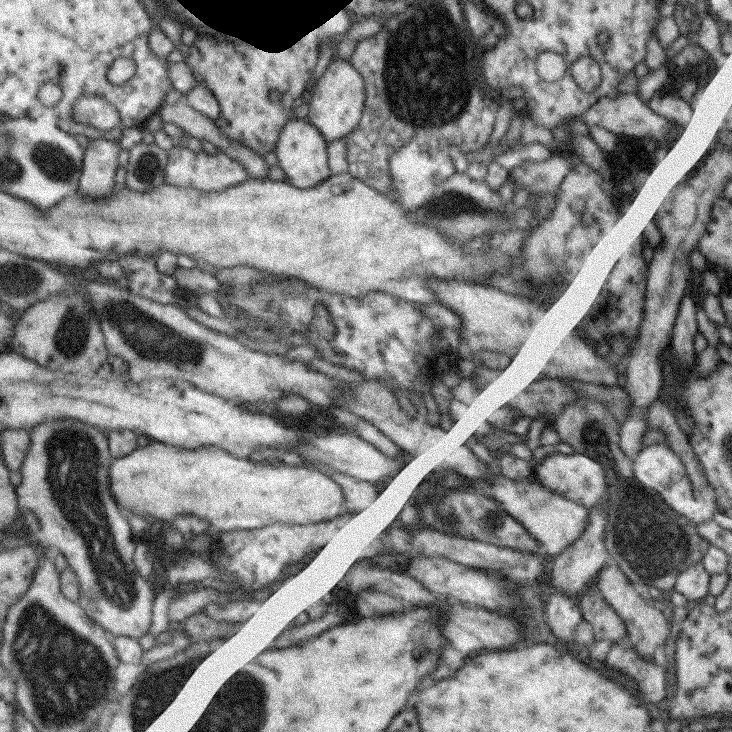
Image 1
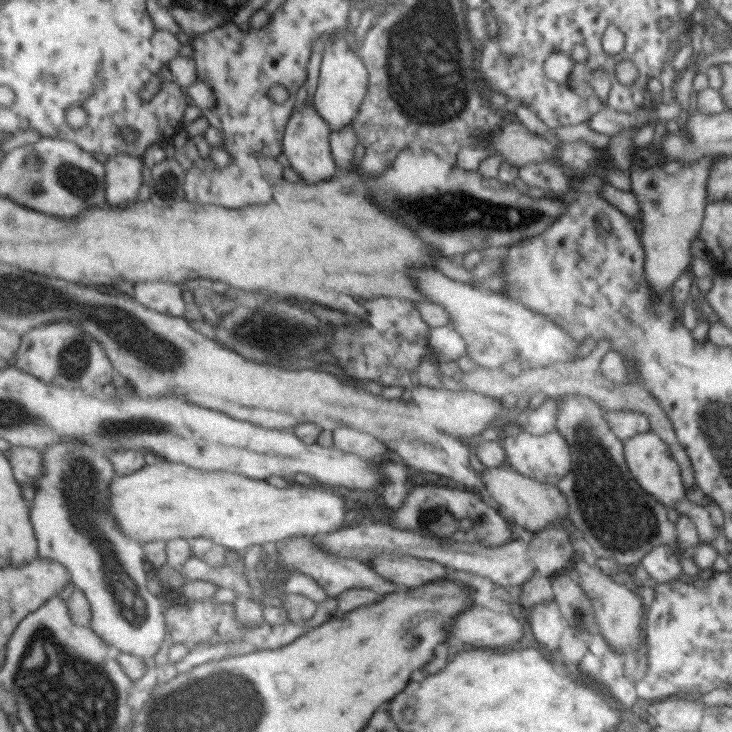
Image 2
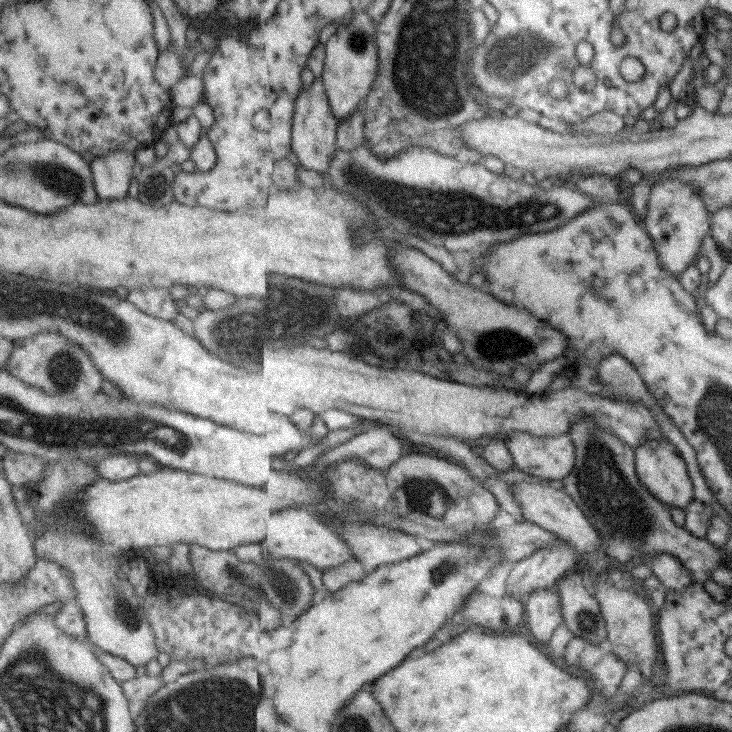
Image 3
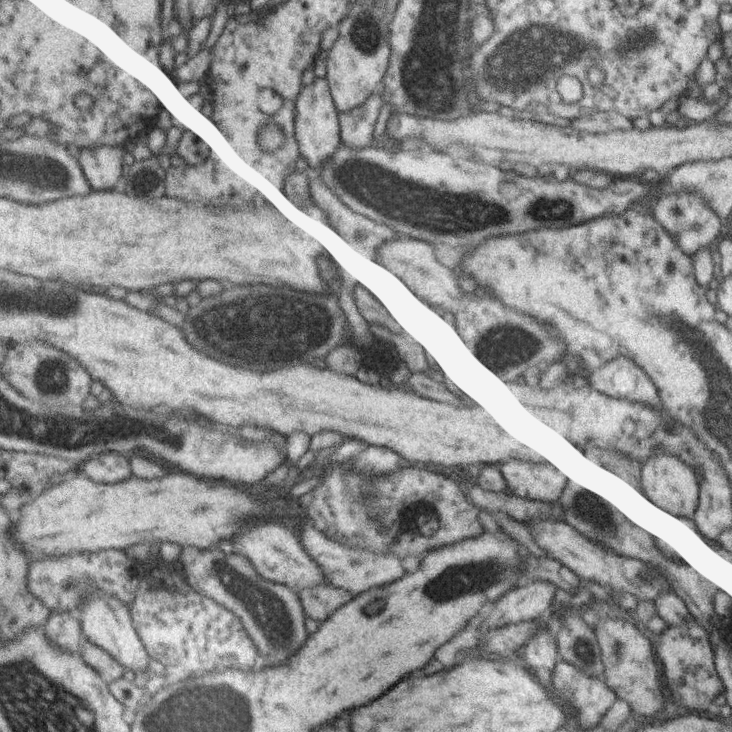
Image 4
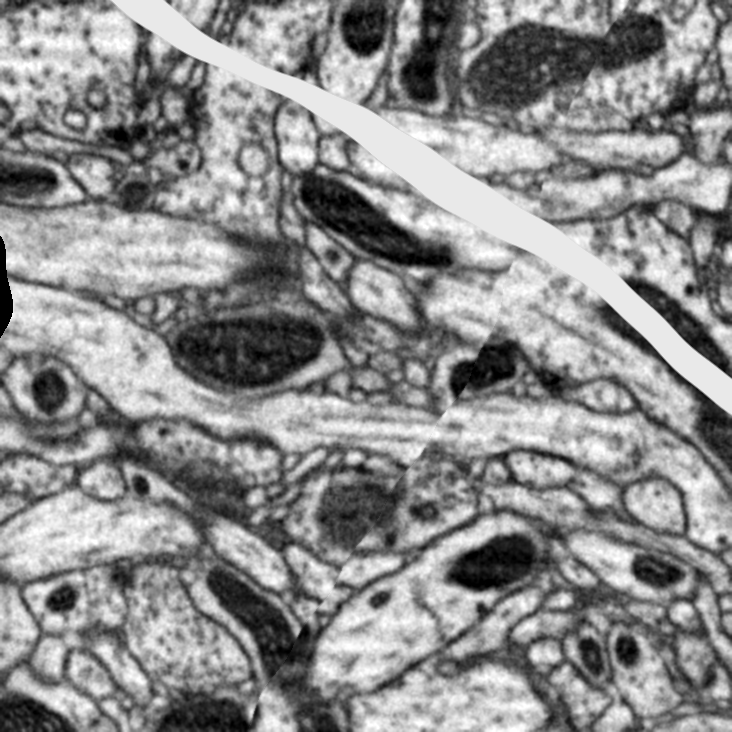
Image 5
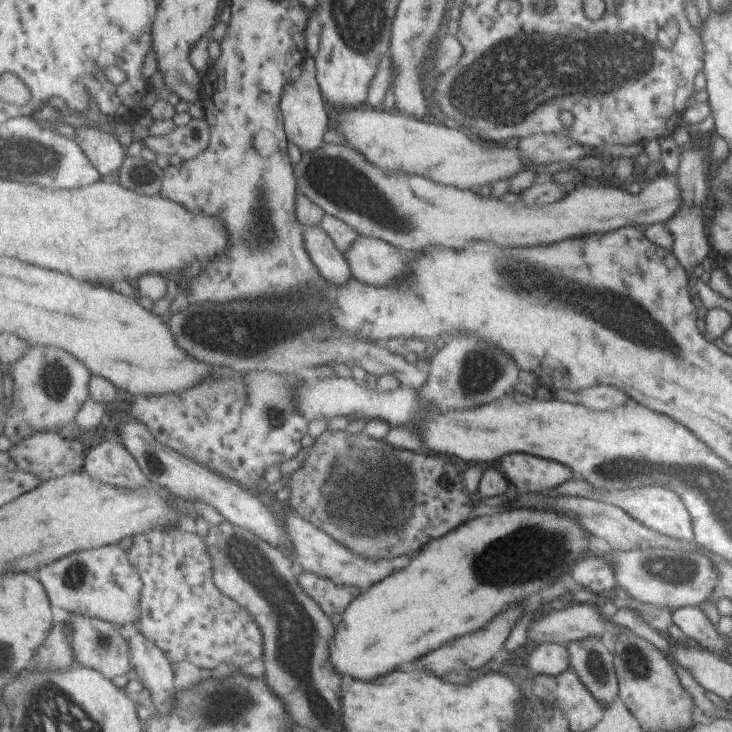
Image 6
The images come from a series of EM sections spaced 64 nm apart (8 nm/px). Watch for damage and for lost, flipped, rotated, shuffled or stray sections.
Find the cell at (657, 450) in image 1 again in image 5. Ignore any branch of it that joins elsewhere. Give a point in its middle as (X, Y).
(657, 504)

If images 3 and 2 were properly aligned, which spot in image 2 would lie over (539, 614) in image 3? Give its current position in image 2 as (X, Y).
(546, 636)

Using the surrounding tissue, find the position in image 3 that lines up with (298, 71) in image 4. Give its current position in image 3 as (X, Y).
(292, 66)

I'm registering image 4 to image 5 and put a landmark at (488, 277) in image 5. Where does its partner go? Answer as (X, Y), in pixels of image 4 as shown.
(514, 239)

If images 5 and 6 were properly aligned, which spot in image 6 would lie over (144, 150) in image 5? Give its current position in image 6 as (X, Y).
(156, 130)

